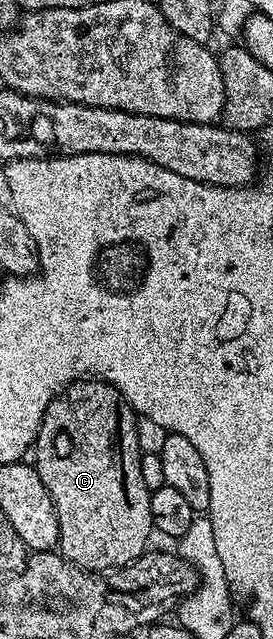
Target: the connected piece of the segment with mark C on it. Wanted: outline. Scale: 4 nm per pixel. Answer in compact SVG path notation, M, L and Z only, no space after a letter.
M87 377L71 383L51 401L34 439L32 465L40 481L44 481L48 497L52 497L60 525L57 550L82 571L97 573L123 567L136 561L151 546L150 535L155 534L151 491L144 485L144 476L140 473L144 451L138 448L138 423L139 416L112 384Z

